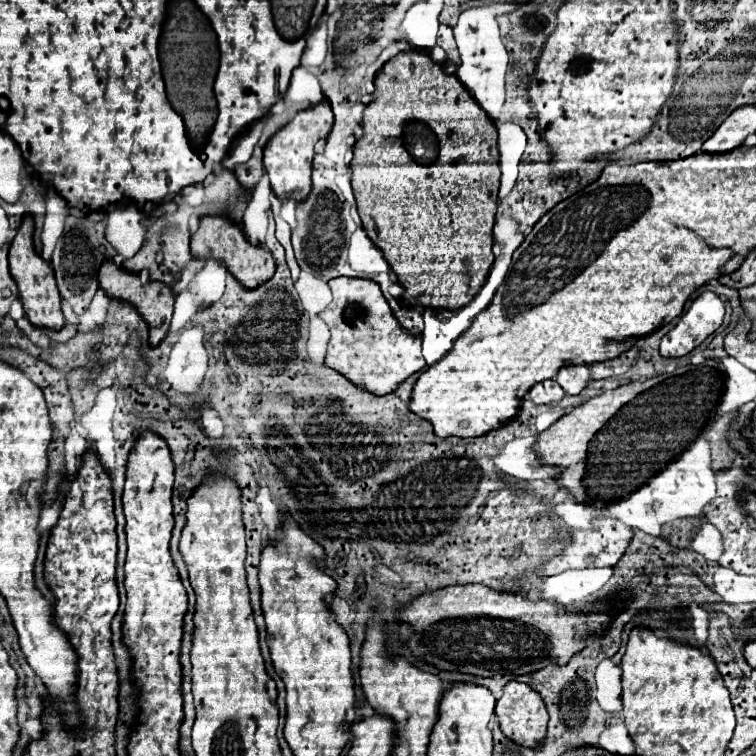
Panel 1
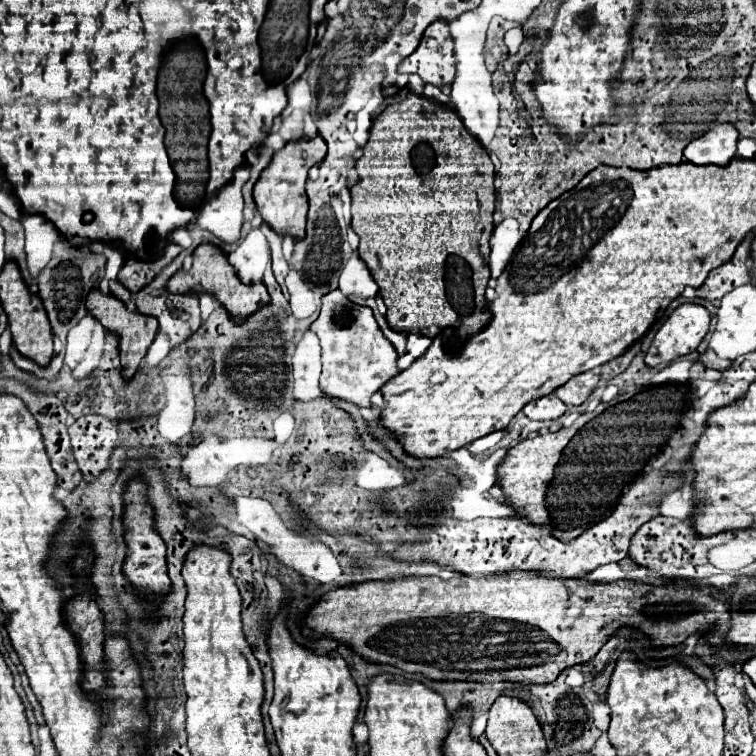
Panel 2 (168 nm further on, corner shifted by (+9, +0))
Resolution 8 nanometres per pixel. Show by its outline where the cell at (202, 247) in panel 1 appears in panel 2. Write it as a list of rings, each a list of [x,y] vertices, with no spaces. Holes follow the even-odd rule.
[[[209,242],[201,244],[195,248],[193,252],[193,264],[189,270],[181,268],[175,276],[169,278],[167,282],[167,290],[175,292],[175,294],[183,294],[187,290],[193,292],[211,292],[217,296],[217,300],[235,316],[235,318],[243,318],[251,312],[255,312],[261,304],[269,302],[269,294],[263,282],[257,284],[243,284],[235,272],[235,268],[229,264],[227,256],[223,254],[223,250],[219,246],[213,246]]]

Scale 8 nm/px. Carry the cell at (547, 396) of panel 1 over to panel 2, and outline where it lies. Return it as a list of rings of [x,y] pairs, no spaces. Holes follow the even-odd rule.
[[[555,394],[537,398],[535,402],[531,402],[523,408],[525,416],[529,416],[531,420],[553,420],[553,418],[559,418],[565,410],[567,410],[567,406]]]

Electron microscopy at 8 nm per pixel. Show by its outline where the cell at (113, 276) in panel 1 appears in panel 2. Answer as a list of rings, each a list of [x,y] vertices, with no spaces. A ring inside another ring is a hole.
[[[95,288],[95,290],[91,290],[91,292],[87,294],[85,306],[87,306],[87,310],[89,310],[107,330],[119,334],[119,338],[121,338],[119,350],[121,350],[123,378],[131,378],[131,376],[137,372],[143,356],[147,354],[149,344],[153,342],[153,338],[155,338],[155,334],[157,334],[157,328],[159,328],[157,318],[155,318],[155,316],[139,314],[139,310],[133,310],[133,312],[127,310],[127,306],[125,306],[119,298],[115,298],[113,294],[103,294],[99,288]]]

